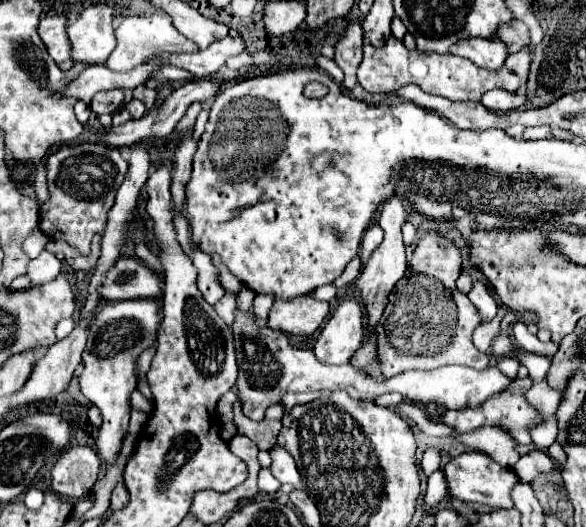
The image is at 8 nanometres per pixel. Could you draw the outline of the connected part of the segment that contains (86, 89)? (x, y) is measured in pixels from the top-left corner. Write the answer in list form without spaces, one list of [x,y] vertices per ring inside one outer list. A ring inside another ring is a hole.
[[[159,58],[143,64],[141,68],[135,68],[131,72],[111,72],[107,66],[87,66],[63,92],[63,96],[77,98],[83,102],[91,102],[91,98],[101,90],[111,88],[137,88],[139,84],[145,84],[147,78],[155,72],[159,66]]]

